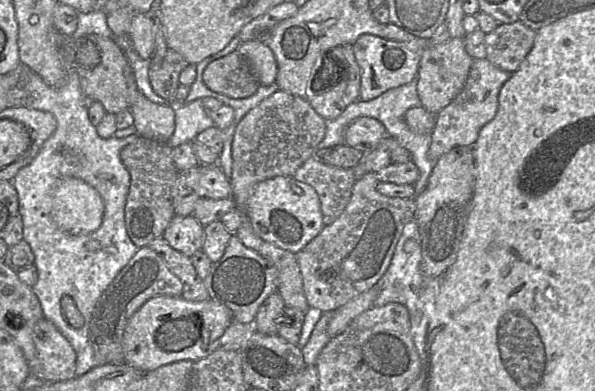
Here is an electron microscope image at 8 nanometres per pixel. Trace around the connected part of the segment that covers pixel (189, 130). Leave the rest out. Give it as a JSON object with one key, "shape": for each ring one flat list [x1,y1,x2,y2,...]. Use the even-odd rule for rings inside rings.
{"shape":[[202,98,190,103,181,103,180,107,174,109,174,112,175,129,168,140,172,148,195,140,200,132,215,126,203,106]]}

